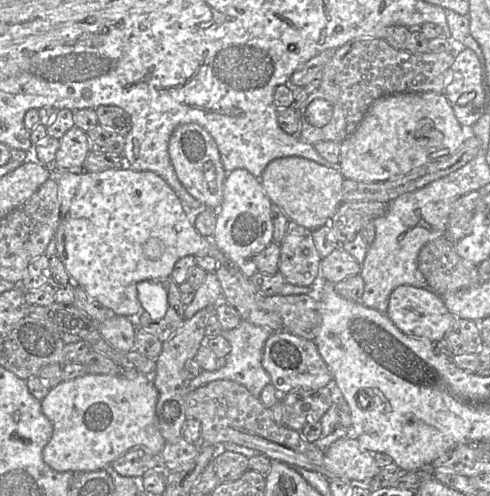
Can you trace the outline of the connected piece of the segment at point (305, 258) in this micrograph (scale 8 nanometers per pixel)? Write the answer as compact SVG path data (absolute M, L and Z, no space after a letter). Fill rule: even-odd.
M289 220L280 245L279 272L287 283L309 286L320 280L323 259L316 249L312 231Z

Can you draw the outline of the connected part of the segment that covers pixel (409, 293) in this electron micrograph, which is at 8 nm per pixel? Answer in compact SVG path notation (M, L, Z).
M401 285L392 291L386 315L405 335L417 339L427 339L433 343L445 338L446 332L455 319L439 294L428 287L412 285Z

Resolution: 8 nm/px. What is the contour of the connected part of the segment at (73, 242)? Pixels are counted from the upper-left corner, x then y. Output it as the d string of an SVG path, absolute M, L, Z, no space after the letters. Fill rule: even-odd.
M128 166L81 173L51 168L60 197L60 219L55 234L57 256L71 280L116 315L140 316L144 310L138 300L137 283L144 280L164 281L171 276L175 263L184 256L212 253L215 244L198 233L181 199L158 174L134 170ZM150 238L160 240L162 255L156 260L150 260L144 255L144 245Z

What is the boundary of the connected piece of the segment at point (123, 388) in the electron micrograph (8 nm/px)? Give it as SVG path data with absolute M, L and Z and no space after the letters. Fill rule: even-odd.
M139 373L134 379L120 375L90 374L62 381L51 388L41 401L41 409L53 424L51 439L42 452L43 461L57 472L91 472L103 470L107 465L130 450L141 449L161 454L166 444L156 417L159 393L150 376Z

